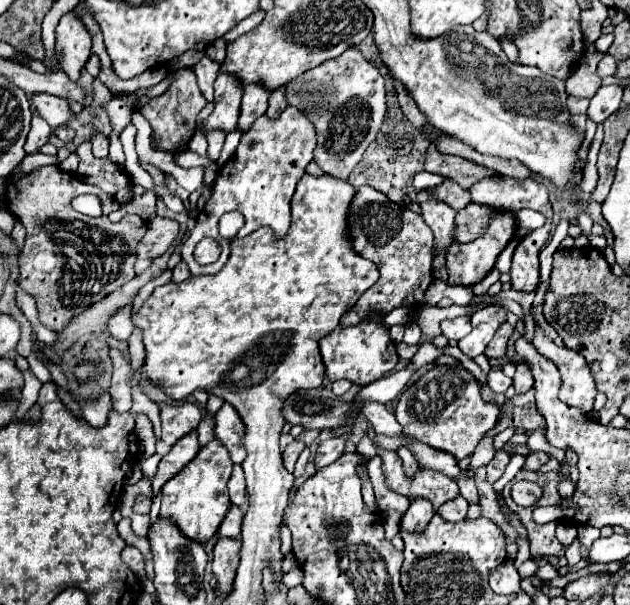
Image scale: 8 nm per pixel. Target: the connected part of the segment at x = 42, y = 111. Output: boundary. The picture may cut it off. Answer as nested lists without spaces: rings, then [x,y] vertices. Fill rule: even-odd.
[[[44,92],[32,94],[32,96],[30,96],[30,102],[32,102],[32,106],[36,108],[36,112],[38,112],[52,128],[62,126],[64,122],[68,122],[68,120],[74,116],[74,114],[70,112],[70,108],[68,108],[68,102],[66,102],[64,98],[54,96],[54,94],[44,94]]]

